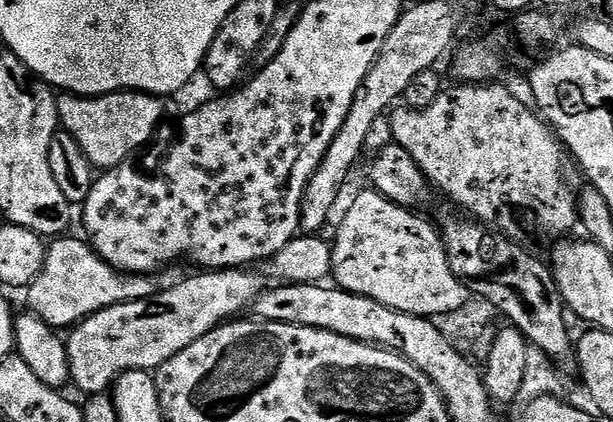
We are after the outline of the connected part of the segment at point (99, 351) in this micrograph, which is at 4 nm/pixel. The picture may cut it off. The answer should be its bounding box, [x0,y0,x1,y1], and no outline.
[67,268,266,396]

